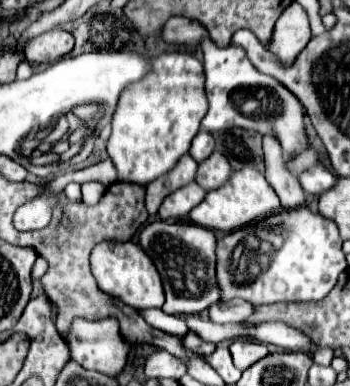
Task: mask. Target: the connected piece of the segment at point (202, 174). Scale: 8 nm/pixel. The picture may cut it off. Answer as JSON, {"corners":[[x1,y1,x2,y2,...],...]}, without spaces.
{"corners":[[215,151,215,153,211,153,211,157,207,157,207,161,199,163,195,181,205,191,213,191,213,189,219,189,229,179,229,175,231,175,231,165,229,165,227,157,223,157,219,151]]}

